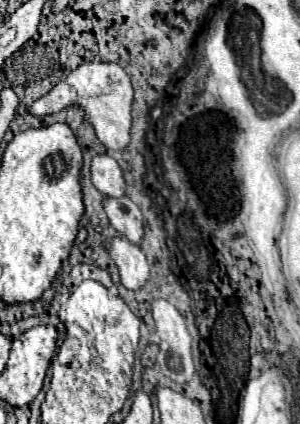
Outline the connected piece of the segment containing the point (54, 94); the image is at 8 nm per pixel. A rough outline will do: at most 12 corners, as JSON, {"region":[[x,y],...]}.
{"region":[[107,62],[81,64],[29,106],[85,108],[105,148],[131,142],[133,86]]}

